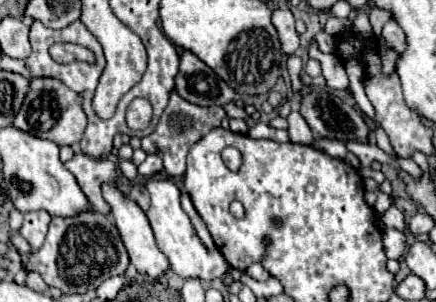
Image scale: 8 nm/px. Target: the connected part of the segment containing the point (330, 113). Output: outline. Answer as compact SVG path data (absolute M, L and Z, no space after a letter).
M310 89L302 93L300 113L314 135L358 143L364 143L368 137L368 125L362 113L330 89Z

